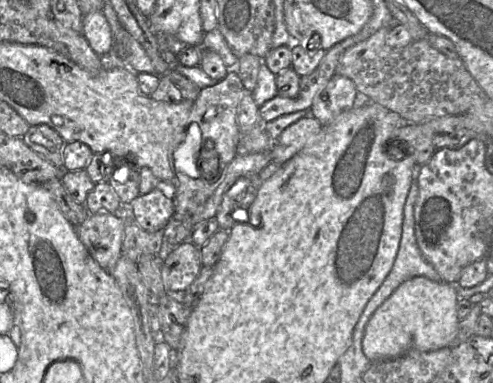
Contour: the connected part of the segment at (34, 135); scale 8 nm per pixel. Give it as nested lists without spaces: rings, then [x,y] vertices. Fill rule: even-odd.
[[[45,124],[30,125],[22,140],[42,159],[63,168],[63,148],[66,142],[54,129]]]

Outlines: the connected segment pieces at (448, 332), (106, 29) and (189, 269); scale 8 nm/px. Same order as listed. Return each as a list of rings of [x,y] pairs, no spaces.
[[[419,276],[400,284],[369,319],[362,351],[370,362],[400,357],[411,350],[434,351],[456,343],[459,297],[454,284]]]
[[[95,11],[85,15],[82,19],[81,33],[98,56],[108,54],[113,49],[110,25],[103,11]]]
[[[189,240],[176,246],[163,261],[162,277],[169,292],[183,293],[201,269],[199,247]]]

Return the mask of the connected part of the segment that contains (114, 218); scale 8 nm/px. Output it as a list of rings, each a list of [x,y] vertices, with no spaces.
[[[90,214],[81,224],[75,226],[78,238],[91,257],[106,271],[111,272],[122,255],[126,214]]]

